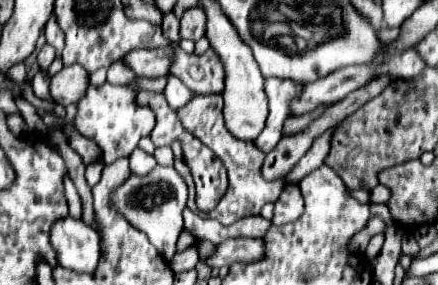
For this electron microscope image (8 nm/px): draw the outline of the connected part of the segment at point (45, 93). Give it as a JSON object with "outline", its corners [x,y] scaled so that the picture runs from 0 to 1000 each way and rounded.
{"outline":[[[84,249],[80,270],[75,270],[75,319],[89,347],[98,354],[121,354],[116,333],[112,333],[112,256],[107,249]]]}

